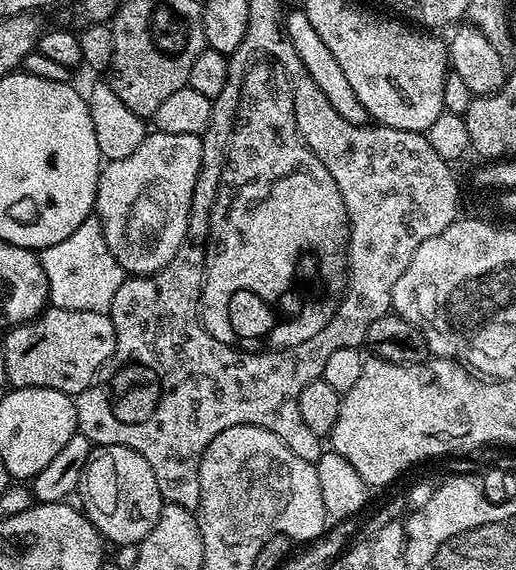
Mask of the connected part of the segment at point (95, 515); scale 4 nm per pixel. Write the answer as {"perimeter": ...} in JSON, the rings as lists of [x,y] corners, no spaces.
{"perimeter":[[[100,445],[91,448],[90,458],[82,472],[81,508],[89,521],[92,522],[107,542],[114,541],[115,546],[124,544],[137,545],[156,527],[156,519],[160,519],[160,511],[164,504],[160,495],[160,487],[156,487],[156,475],[152,475],[152,467],[134,449],[123,445]]]}

